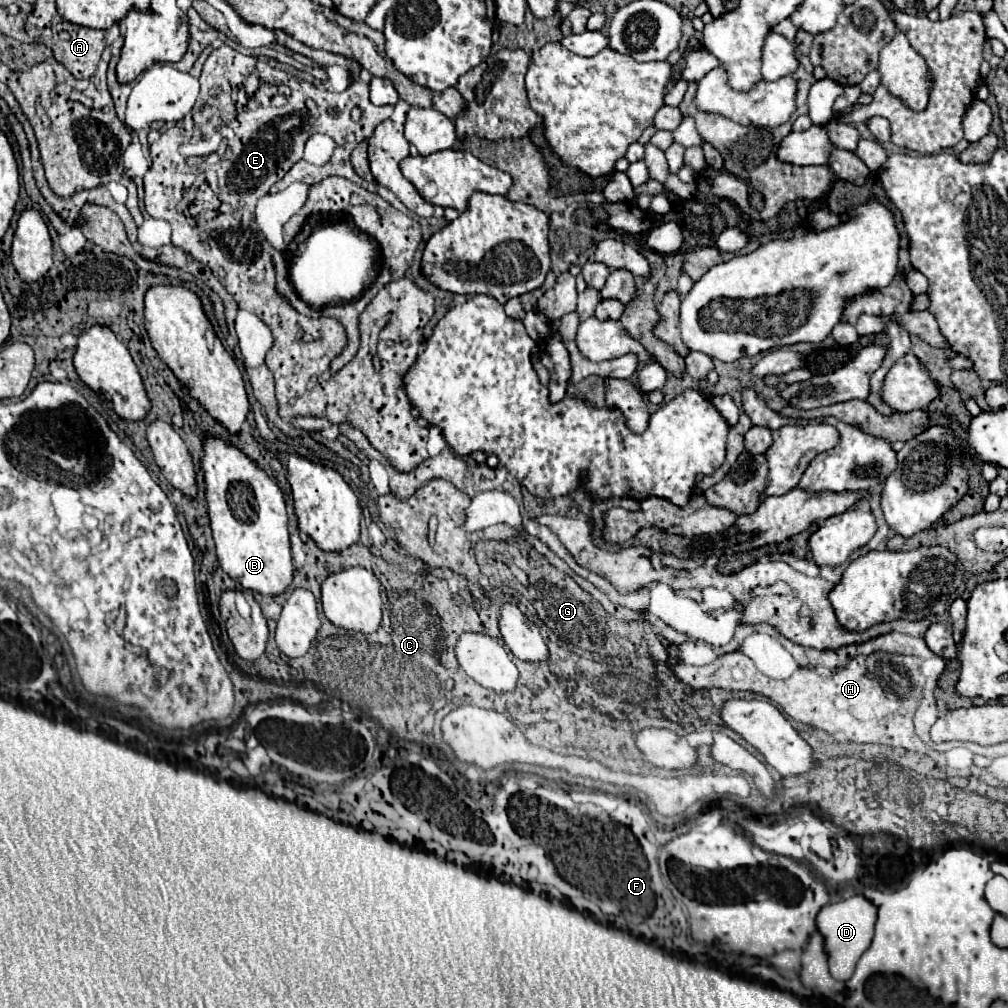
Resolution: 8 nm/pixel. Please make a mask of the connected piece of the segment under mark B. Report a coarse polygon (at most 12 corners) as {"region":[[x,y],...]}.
{"region":[[205,437],[221,569],[245,589],[293,579],[285,499],[241,449]]}

